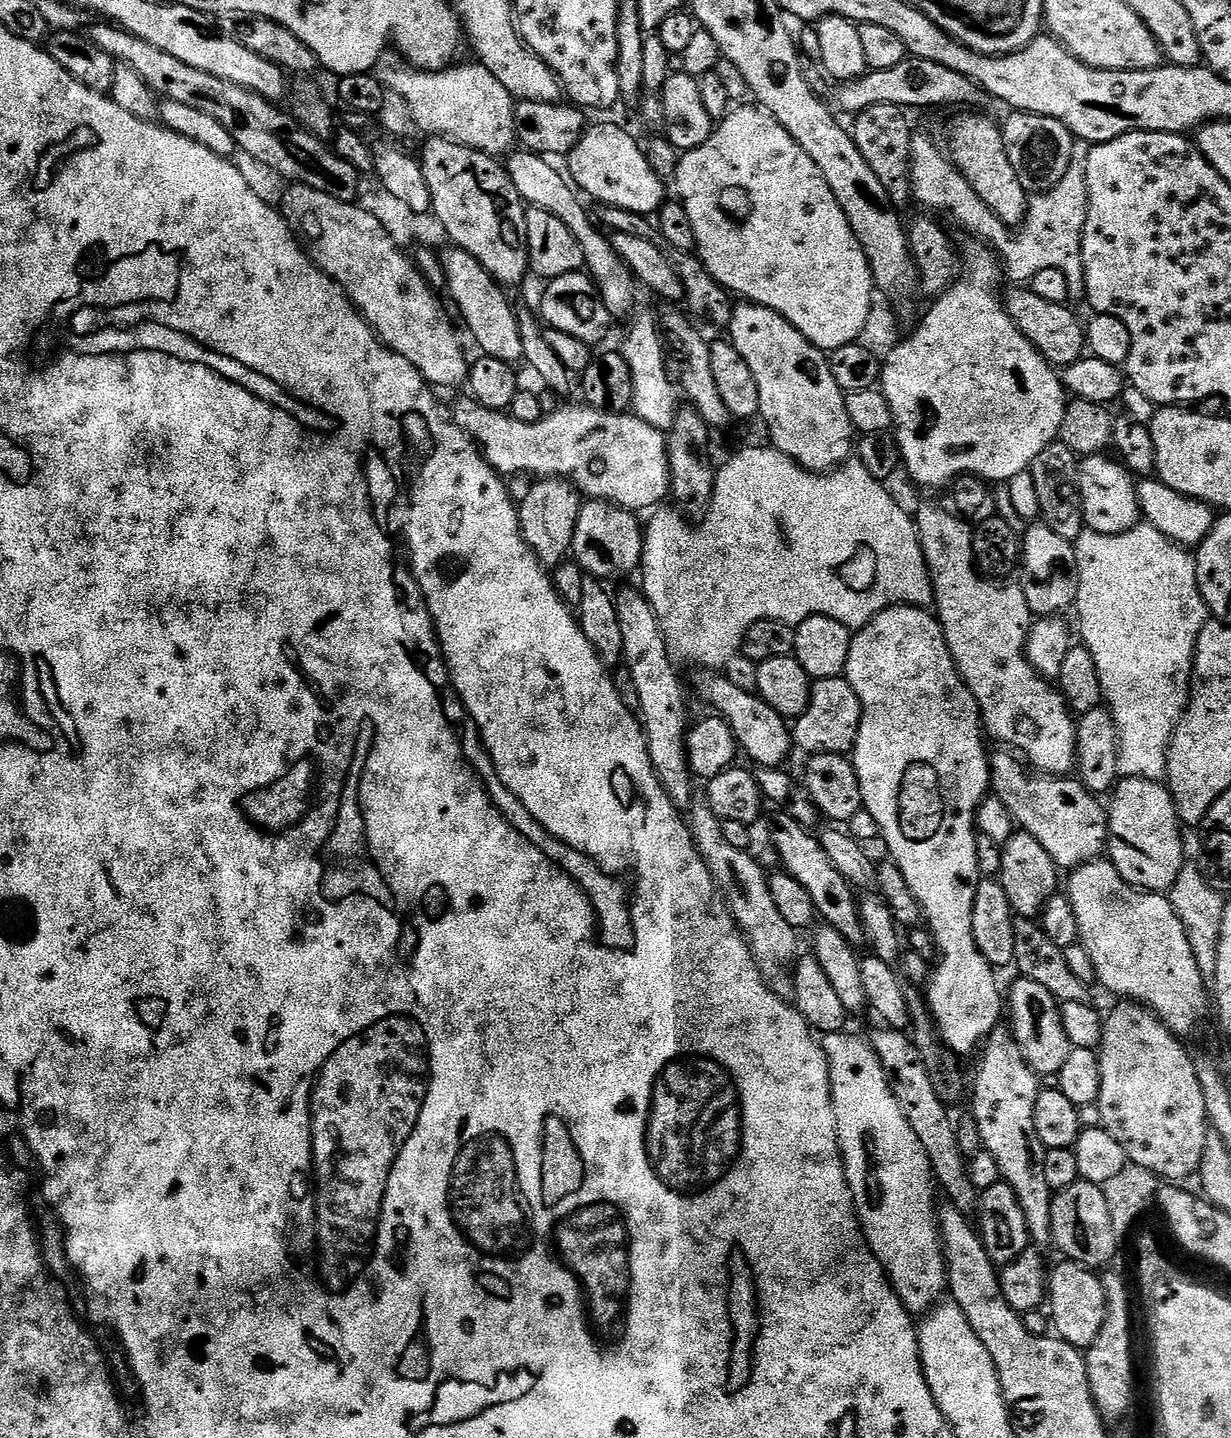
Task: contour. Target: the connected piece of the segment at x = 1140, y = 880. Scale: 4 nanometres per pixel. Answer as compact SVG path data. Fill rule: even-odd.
M1137 776L1123 777L1110 793L1107 859L1127 884L1146 892L1167 893L1185 866L1184 836L1167 783Z

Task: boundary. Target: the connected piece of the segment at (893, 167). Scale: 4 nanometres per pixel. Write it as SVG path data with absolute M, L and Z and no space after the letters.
M870 106L866 110L855 113L850 131L854 138L854 146L866 158L870 170L874 170L878 182L886 186L886 194L894 206L901 206L913 199L910 175L912 172L912 137L914 129L908 121L909 113L898 106Z

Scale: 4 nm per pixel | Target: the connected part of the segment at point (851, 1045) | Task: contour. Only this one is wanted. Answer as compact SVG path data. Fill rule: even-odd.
M845 1030L843 1032L825 1032L822 1036L822 1047L824 1049L825 1054L828 1056L828 1069L830 1070L830 1086L832 1087L832 1105L834 1106L834 1114L836 1115L836 1133L838 1134L838 1138L840 1139L840 1155L844 1157L844 1168L848 1172L848 1185L850 1186L850 1190L852 1191L852 1201L856 1203L856 1215L860 1218L860 1226L864 1233L864 1239L867 1243L869 1250L873 1252L874 1255L878 1258L878 1262L883 1266L884 1271L887 1272L889 1280L892 1281L892 1289L898 1294L898 1298L900 1299L901 1304L906 1306L906 1310L911 1312L913 1317L920 1318L925 1314L932 1311L933 1308L936 1307L937 1304L941 1303L942 1297L940 1295L945 1295L947 1286L948 1286L948 1266L944 1262L944 1245L940 1242L940 1225L938 1223L938 1203L936 1204L936 1192L938 1196L938 1188L934 1183L934 1177L932 1174L932 1167L930 1166L930 1158L926 1154L926 1150L922 1150L922 1142L918 1142L918 1134L914 1134L914 1130L910 1126L910 1122L906 1122L906 1114L902 1114L902 1110L898 1106L898 1098L894 1098L894 1090L890 1086L890 1082L888 1081L888 1075L886 1074L886 1070L882 1066L882 1062L876 1056L876 1051L872 1048L871 1043L867 1039L864 1040L860 1036L855 1036L851 1030Z

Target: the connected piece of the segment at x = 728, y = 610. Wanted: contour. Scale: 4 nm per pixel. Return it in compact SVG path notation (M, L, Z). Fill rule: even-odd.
M774 447L744 448L741 452L734 453L724 465L721 463L717 467L712 501L699 522L693 523L672 506L653 511L649 515L653 516L649 518L648 524L646 520L644 528L644 553L638 572L639 575L644 575L642 591L658 618L669 652L673 657L680 659L681 656L682 659L697 664L700 670L720 670L728 665L730 658L734 658L743 649L746 630L750 630L750 626L754 626L754 622L759 620L777 620L795 626L811 616L825 616L834 618L834 622L842 622L842 626L849 630L859 630L865 628L882 610L896 608L899 604L927 609L934 600L932 576L928 573L916 521L910 512L908 516L907 510L888 493L888 487L885 481L876 480L874 474L870 474L870 470L866 470L866 466L862 466L856 458L849 459L847 464L833 471L821 474L795 464L789 456Z

